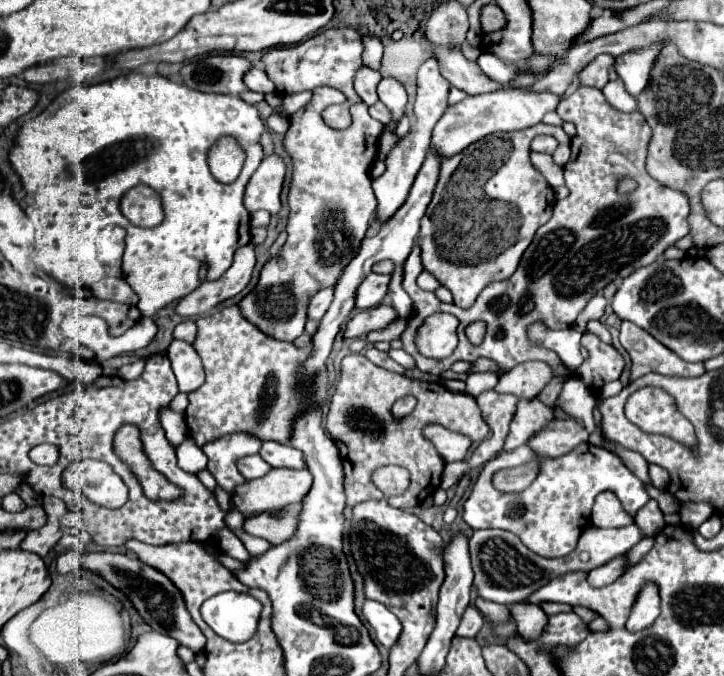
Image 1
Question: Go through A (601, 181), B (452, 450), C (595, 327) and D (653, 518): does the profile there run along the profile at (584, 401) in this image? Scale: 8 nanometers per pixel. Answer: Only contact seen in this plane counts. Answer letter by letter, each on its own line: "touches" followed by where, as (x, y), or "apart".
A: touches (583, 384)
B: apart
C: apart
D: apart

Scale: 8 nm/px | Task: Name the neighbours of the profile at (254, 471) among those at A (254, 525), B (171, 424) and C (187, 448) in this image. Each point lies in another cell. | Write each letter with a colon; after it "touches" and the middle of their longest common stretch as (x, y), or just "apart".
A: apart
B: apart
C: apart

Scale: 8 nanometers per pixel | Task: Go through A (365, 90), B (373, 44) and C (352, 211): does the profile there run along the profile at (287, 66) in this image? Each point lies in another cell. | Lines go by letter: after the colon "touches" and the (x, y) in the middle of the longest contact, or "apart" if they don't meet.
A: touches (353, 85)
B: touches (362, 49)
C: touches (335, 88)

